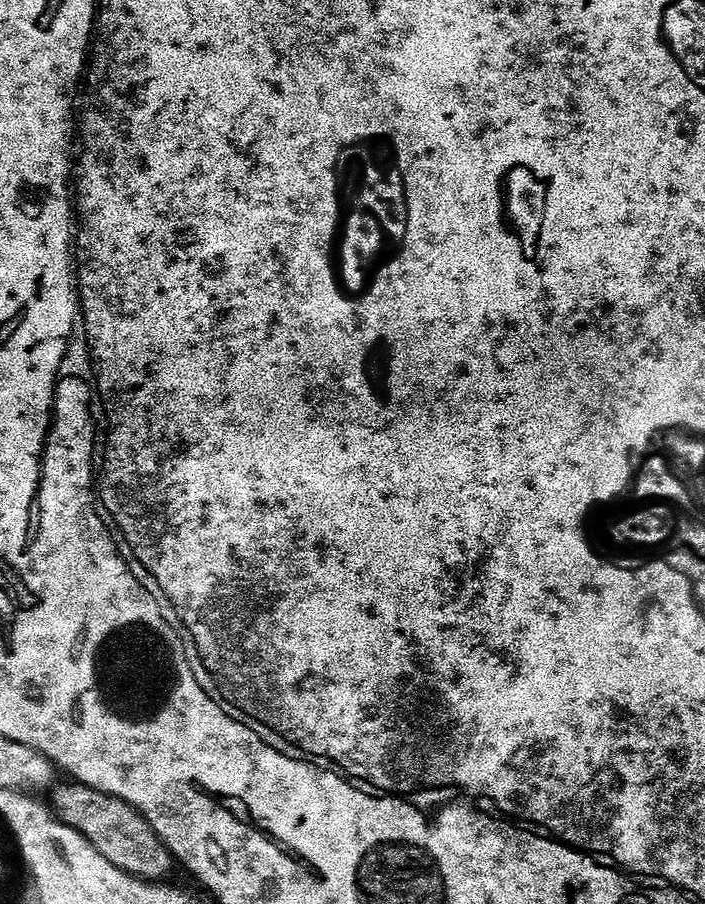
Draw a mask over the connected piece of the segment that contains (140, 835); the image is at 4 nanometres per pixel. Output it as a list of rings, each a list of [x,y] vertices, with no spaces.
[[[61,783],[51,793],[53,796],[50,799],[51,807],[61,822],[82,834],[82,838],[91,842],[94,850],[98,850],[98,854],[102,854],[106,862],[114,862],[118,870],[149,882],[164,882],[169,879],[174,857],[140,812],[126,802],[85,784],[67,783]]]

